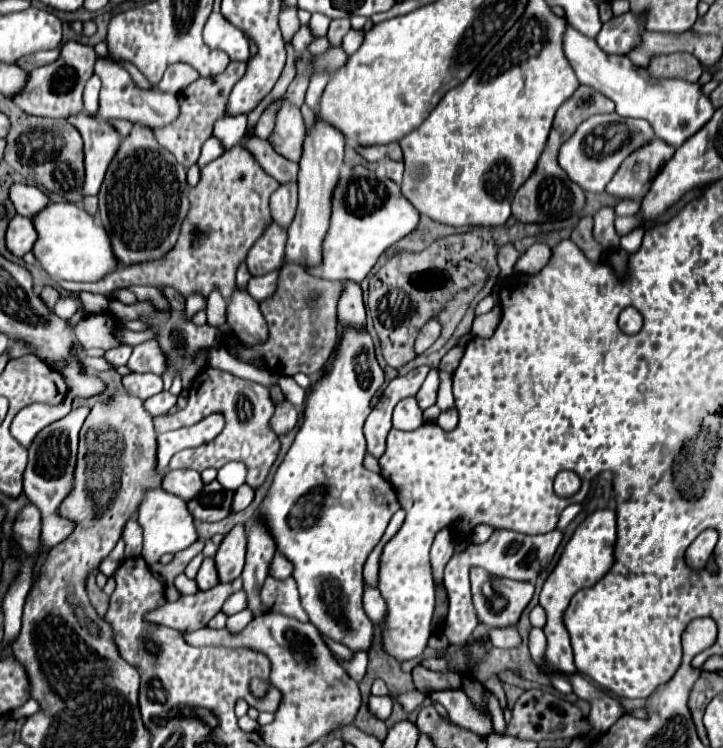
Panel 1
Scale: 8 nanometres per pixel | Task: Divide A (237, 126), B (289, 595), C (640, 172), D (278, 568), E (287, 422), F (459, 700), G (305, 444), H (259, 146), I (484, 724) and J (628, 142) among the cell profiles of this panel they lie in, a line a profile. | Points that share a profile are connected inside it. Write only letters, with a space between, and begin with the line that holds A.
A
B
C
D
E
F I
G
H
J

